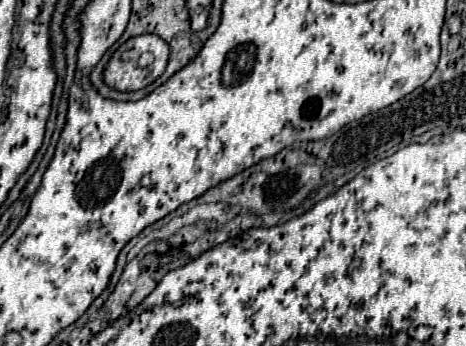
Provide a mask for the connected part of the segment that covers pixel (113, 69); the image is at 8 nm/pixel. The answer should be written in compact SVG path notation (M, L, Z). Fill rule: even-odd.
M138 35L128 39L110 59L106 71L104 71L104 81L118 89L118 91L138 91L144 89L146 85L154 83L162 71L166 71L166 63L170 59L170 45L160 39L158 35Z

